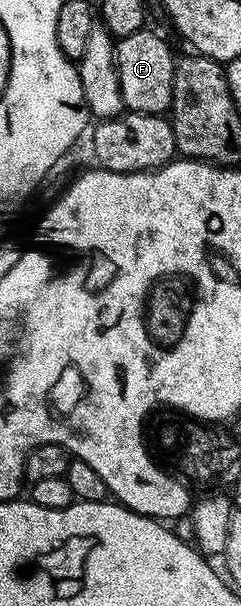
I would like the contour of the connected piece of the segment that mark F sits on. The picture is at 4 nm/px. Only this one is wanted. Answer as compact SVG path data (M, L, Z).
M149 28L136 35L117 38L114 46L114 65L118 72L119 91L125 108L132 113L165 114L174 98L174 67L176 53L158 33Z

